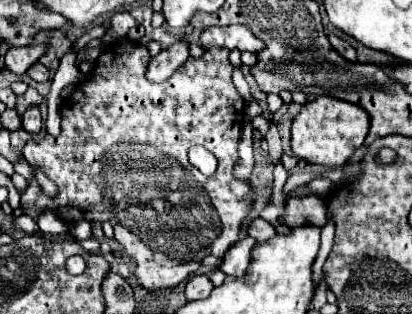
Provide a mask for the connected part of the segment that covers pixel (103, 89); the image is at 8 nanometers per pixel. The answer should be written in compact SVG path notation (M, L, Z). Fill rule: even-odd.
M116 43L116 45L110 45L98 59L104 59L102 61L96 61L94 65L94 71L92 75L97 75L86 79L84 83L78 83L76 85L76 91L86 91L86 103L78 101L72 105L72 103L64 103L64 107L60 109L62 113L62 131L58 137L52 137L52 135L46 135L44 139L36 139L36 141L28 141L22 149L22 155L24 159L28 161L28 165L32 167L32 177L28 181L28 187L26 191L22 193L22 199L20 199L20 209L22 213L30 215L34 221L38 221L38 217L44 213L44 211L52 211L56 213L62 221L66 223L76 223L80 219L86 219L90 223L94 221L110 221L112 227L114 227L114 233L116 233L116 241L122 245L124 253L136 263L134 267L134 277L136 281L144 287L144 289L166 289L166 287L174 287L178 283L182 283L188 275L192 275L192 271L196 271L200 265L202 265L202 259L206 255L216 255L216 257L224 257L224 253L228 251L228 247L232 243L238 241L238 235L240 235L240 225L244 223L244 219L248 217L250 209L252 209L252 185L250 181L242 181L242 179L236 179L234 177L234 167L238 163L238 143L240 143L240 133L242 133L242 123L244 123L244 99L240 97L240 93L236 91L234 83L232 83L232 63L226 59L228 57L228 51L216 51L216 49L206 49L206 53L198 59L190 59L186 61L184 65L180 65L176 69L176 73L164 81L164 83L150 83L144 79L144 71L146 71L146 65L150 61L150 55L146 51L144 45L136 45L136 43ZM192 145L202 145L206 147L208 151L212 151L216 157L218 157L218 169L214 175L210 177L204 177L190 161L188 161L188 149ZM36 171L42 171L46 173L46 177L56 183L58 187L58 195L50 197L42 191L42 187L38 185L38 179L36 179Z

